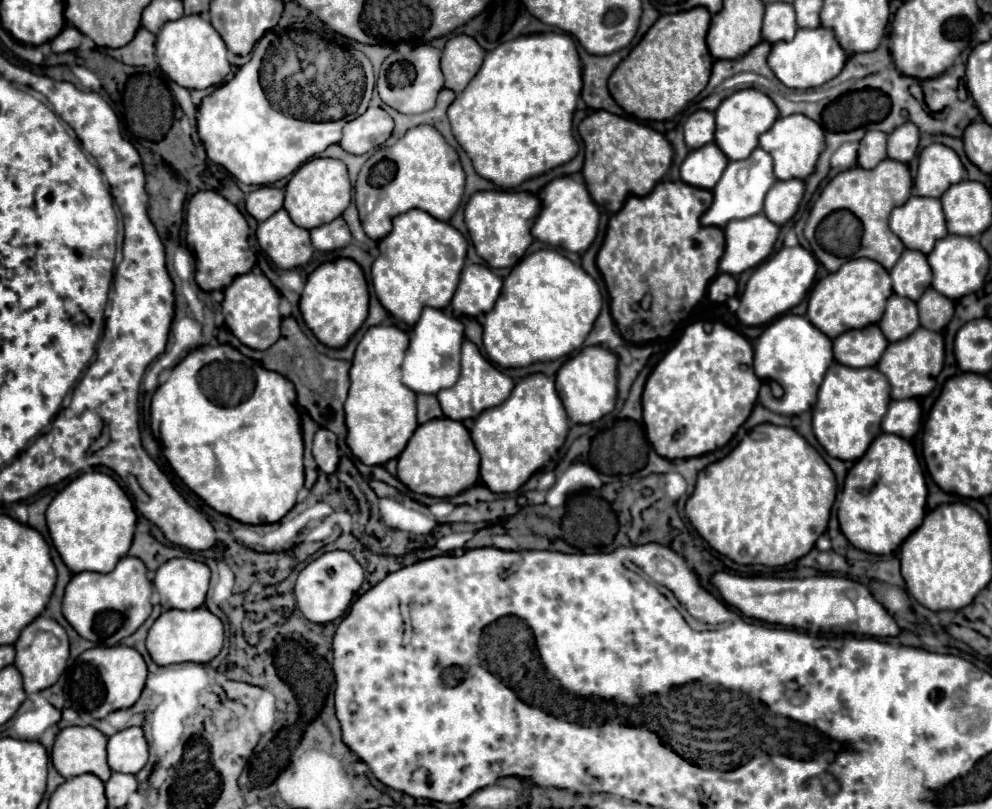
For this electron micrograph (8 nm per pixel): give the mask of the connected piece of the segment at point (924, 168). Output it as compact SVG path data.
M930 144L920 152L914 194L940 198L952 184L960 182L962 176L964 166L958 154L944 144Z

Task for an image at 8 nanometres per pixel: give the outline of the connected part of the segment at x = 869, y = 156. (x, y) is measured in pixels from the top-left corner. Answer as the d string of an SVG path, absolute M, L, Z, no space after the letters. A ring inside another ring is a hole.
M880 130L866 132L864 140L860 140L858 166L874 168L880 160L884 160L886 158L886 140L888 140L888 136Z

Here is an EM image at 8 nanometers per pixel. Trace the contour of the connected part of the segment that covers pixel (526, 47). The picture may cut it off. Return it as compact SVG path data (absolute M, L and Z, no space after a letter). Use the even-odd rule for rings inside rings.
M544 32L518 36L500 44L486 54L482 68L466 86L466 90L450 104L448 118L452 134L472 158L476 172L502 188L514 188L528 178L544 174L556 166L570 162L578 144L572 136L572 114L582 88L582 66L576 42L564 32Z

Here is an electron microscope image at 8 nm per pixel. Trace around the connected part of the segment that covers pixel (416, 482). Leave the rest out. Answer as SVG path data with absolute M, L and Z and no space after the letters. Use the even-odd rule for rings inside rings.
M442 416L426 424L420 424L416 428L408 446L398 458L398 478L412 492L450 498L478 482L478 466L480 466L480 456L476 452L476 446L472 444L466 426L458 420Z

